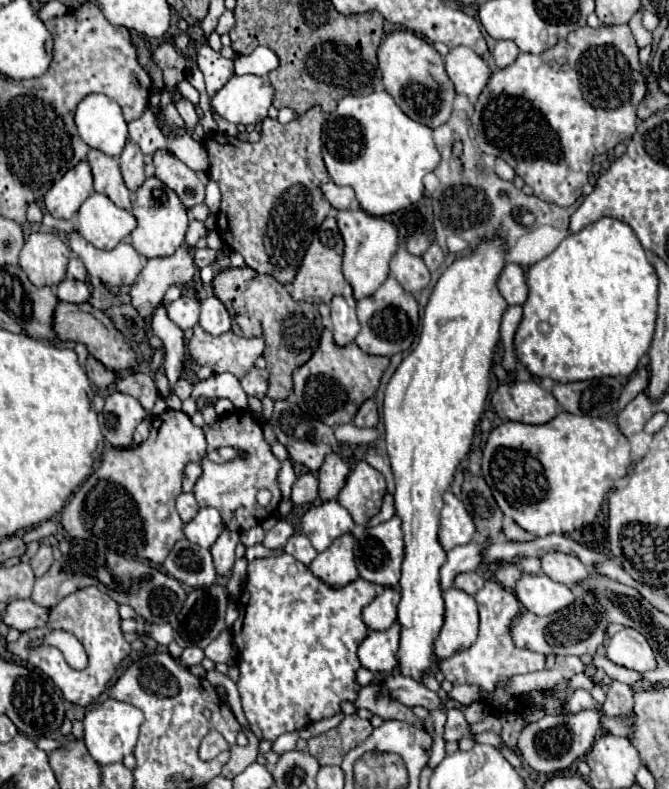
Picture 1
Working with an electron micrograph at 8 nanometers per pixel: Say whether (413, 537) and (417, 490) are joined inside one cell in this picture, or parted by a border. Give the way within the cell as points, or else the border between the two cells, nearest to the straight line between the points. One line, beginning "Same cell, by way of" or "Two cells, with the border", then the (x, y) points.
Same cell, by way of (420, 534), (427, 492)

